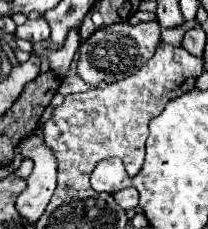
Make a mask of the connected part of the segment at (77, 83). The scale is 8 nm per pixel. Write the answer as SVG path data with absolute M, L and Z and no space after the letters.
M75 75L75 77L65 77L57 91L63 95L69 95L69 93L83 93L83 91L91 91L91 89L103 89L107 85L109 85L109 81L101 81L101 85L85 85L81 81L81 77Z

